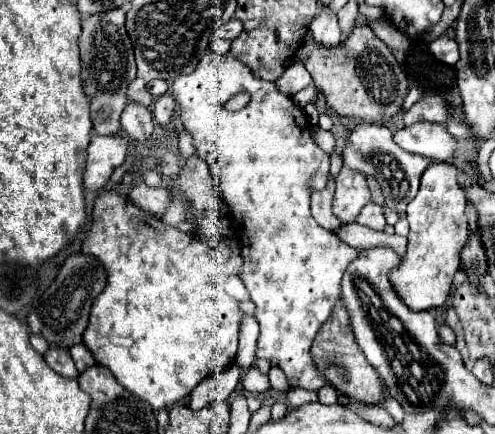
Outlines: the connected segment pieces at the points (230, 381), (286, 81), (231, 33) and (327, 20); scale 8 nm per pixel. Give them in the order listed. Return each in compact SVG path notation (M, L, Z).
M234 363L232 369L216 373L214 377L204 379L190 393L190 409L202 409L214 401L226 401L240 381L240 367Z
M296 59L288 71L284 71L284 77L280 77L280 81L276 81L278 89L282 93L286 93L288 97L294 97L300 89L308 87L312 83L310 73L304 67L302 59Z
M230 19L228 23L224 23L214 35L216 37L222 37L222 39L236 39L240 33L242 33L242 29L244 29L244 25L238 21L238 19Z
M322 7L322 11L312 19L310 33L314 41L326 49L334 49L342 43L342 31L338 27L338 19L336 15L328 13L326 7Z

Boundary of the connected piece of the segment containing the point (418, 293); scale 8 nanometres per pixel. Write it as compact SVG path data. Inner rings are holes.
M432 163L420 181L418 195L408 203L406 219L410 225L408 251L400 269L392 273L396 293L410 309L442 307L448 299L452 277L460 265L460 251L468 239L466 195L458 183L458 169L454 163Z

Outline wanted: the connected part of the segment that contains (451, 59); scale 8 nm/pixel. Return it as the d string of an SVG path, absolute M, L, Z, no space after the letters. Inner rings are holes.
M446 35L434 39L434 41L430 43L430 51L432 51L432 55L434 55L438 61L442 61L442 63L446 63L446 65L456 65L456 61L458 61L458 57L460 57L456 41L450 39L450 37L446 37Z

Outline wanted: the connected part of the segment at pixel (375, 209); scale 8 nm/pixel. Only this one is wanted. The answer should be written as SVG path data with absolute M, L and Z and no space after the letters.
M368 203L368 205L360 211L360 215L358 215L356 221L358 221L360 225L366 225L366 227L374 229L374 231L384 231L384 227L386 227L382 209L380 209L380 205L376 205L376 203Z

